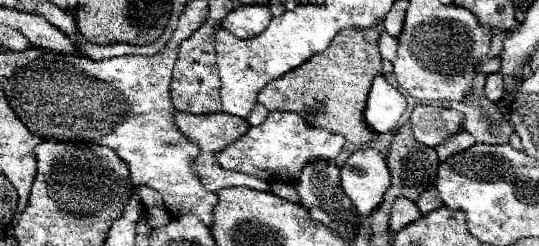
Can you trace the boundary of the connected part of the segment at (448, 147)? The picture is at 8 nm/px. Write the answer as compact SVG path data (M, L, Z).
M459 132L459 134L447 138L443 144L436 146L435 150L439 160L444 162L449 156L453 156L455 152L463 152L463 150L467 150L473 144L475 144L475 138L469 132Z

